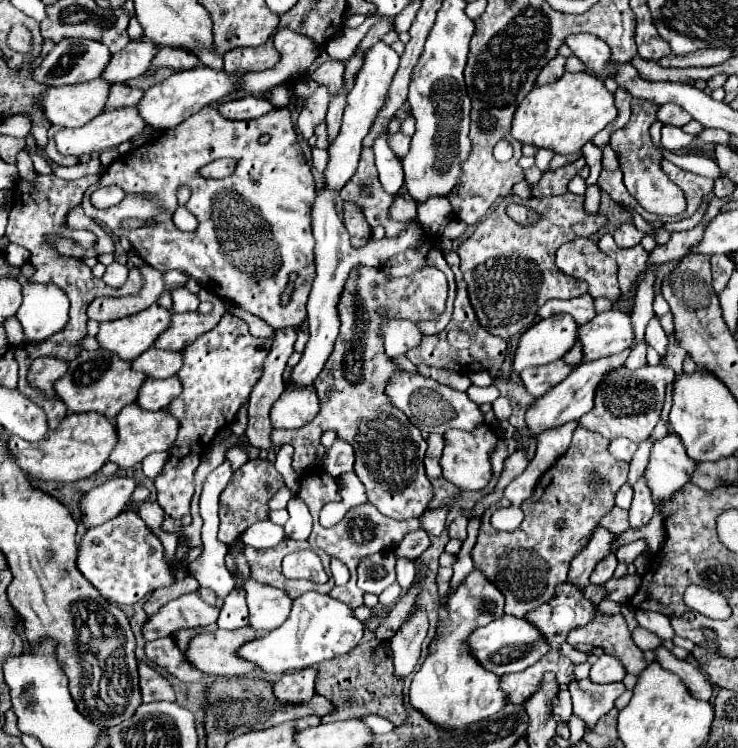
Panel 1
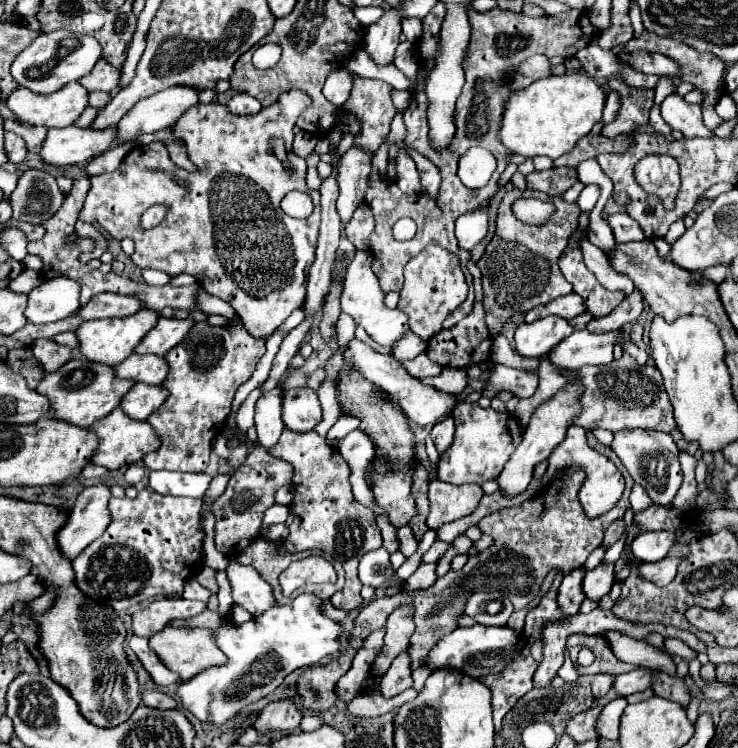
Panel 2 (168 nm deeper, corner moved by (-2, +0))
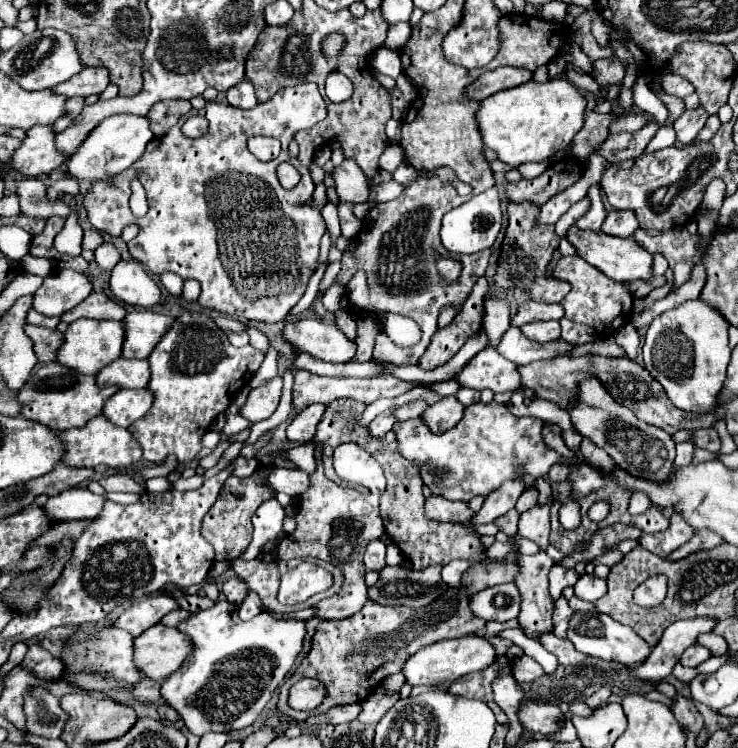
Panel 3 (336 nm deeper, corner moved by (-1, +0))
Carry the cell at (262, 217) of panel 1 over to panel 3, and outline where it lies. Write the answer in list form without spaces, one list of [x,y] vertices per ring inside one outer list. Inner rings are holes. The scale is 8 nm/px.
[[[308,82],[308,84],[298,84],[298,86],[282,88],[274,98],[270,98],[270,100],[264,102],[264,104],[254,106],[252,110],[240,110],[240,108],[234,108],[234,106],[228,106],[228,104],[208,102],[202,110],[198,110],[198,114],[206,116],[208,122],[210,122],[210,130],[208,130],[208,134],[204,134],[202,138],[192,140],[192,138],[186,138],[186,136],[180,132],[180,126],[182,126],[182,124],[186,122],[186,118],[190,116],[190,114],[186,114],[186,116],[182,116],[182,120],[180,120],[168,134],[164,134],[164,136],[160,136],[160,138],[154,138],[154,140],[148,144],[148,148],[146,148],[144,156],[142,156],[142,160],[138,160],[138,164],[134,164],[134,168],[130,168],[130,172],[122,172],[122,176],[114,176],[114,180],[110,180],[110,184],[92,184],[90,192],[84,196],[84,206],[86,206],[86,212],[88,212],[88,220],[90,220],[90,224],[92,224],[94,228],[98,228],[98,230],[102,230],[102,232],[108,232],[110,236],[120,236],[120,232],[122,232],[122,228],[124,228],[126,224],[136,224],[136,226],[140,228],[140,232],[138,232],[138,236],[136,236],[134,240],[128,242],[130,254],[132,254],[138,262],[142,262],[142,264],[144,264],[152,274],[156,274],[156,276],[160,276],[160,274],[164,274],[164,272],[174,272],[174,274],[180,274],[184,280],[186,280],[186,278],[198,280],[200,286],[202,286],[202,294],[200,294],[200,298],[198,298],[198,304],[200,304],[202,308],[218,310],[218,312],[230,314],[230,316],[236,318],[236,320],[260,320],[260,322],[268,322],[268,324],[270,324],[270,322],[280,322],[280,320],[286,318],[286,314],[292,310],[292,306],[302,298],[302,294],[304,294],[304,290],[306,290],[306,284],[308,284],[308,280],[310,280],[310,276],[314,274],[314,268],[316,268],[316,264],[318,264],[320,238],[322,238],[322,234],[324,234],[324,230],[326,230],[326,222],[324,222],[324,218],[320,216],[320,212],[314,210],[312,206],[308,206],[308,200],[312,198],[312,192],[314,192],[314,182],[312,182],[312,178],[310,178],[310,172],[308,172],[306,168],[302,168],[302,164],[298,164],[296,158],[290,158],[290,156],[288,156],[288,144],[292,142],[292,138],[294,138],[294,134],[296,134],[298,130],[312,128],[314,122],[322,122],[322,120],[326,118],[326,114],[328,114],[326,102],[324,102],[324,98],[320,96],[318,86]],[[254,134],[278,138],[278,140],[282,142],[282,152],[280,152],[280,156],[278,156],[276,160],[270,160],[270,162],[260,162],[254,154],[250,154],[250,150],[246,148],[246,140],[248,140],[250,136],[254,136]],[[282,162],[292,162],[296,168],[300,166],[300,168],[298,168],[298,170],[300,170],[300,182],[298,182],[292,190],[282,188],[280,182],[278,182],[276,168],[278,168],[278,164],[282,164]],[[130,176],[136,176],[136,178],[142,182],[144,190],[146,190],[146,198],[148,198],[150,210],[148,210],[148,214],[146,214],[144,218],[136,218],[136,216],[132,214],[130,206],[128,206],[130,194],[132,194],[132,190],[130,190]]]

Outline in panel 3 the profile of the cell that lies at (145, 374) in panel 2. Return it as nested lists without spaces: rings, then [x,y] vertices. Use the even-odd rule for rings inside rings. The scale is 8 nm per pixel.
[[[116,358],[96,374],[98,386],[146,388],[146,380],[150,380],[150,368],[146,368],[146,360]]]

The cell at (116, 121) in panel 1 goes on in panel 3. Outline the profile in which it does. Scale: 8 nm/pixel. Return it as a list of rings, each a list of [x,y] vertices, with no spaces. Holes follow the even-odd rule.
[[[34,126],[26,132],[22,144],[14,150],[8,166],[26,178],[62,168],[68,158],[54,148],[54,132],[50,126]]]

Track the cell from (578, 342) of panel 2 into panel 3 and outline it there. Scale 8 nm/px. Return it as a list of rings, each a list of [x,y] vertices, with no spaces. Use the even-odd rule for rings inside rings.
[[[510,326],[510,328],[502,334],[502,338],[500,338],[496,350],[498,350],[504,358],[508,358],[510,362],[514,362],[514,364],[530,364],[530,362],[536,362],[536,360],[546,360],[546,358],[554,358],[554,356],[564,356],[564,354],[570,350],[570,346],[568,346],[566,342],[562,342],[562,340],[538,344],[538,342],[528,340],[528,338],[520,332],[520,328]]]

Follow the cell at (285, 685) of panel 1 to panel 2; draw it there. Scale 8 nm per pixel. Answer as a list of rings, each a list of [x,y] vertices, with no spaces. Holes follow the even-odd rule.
[[[275,700],[269,702],[263,710],[255,728],[259,732],[273,732],[273,730],[295,730],[301,724],[303,710],[293,700]]]

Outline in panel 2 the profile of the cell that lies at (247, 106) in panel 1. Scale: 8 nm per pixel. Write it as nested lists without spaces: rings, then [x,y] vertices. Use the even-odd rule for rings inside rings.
[[[235,94],[229,102],[227,108],[235,114],[235,116],[253,116],[261,110],[261,104],[257,98],[249,96],[249,94]]]

